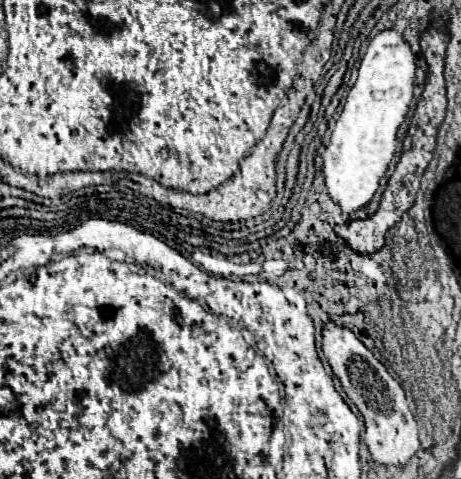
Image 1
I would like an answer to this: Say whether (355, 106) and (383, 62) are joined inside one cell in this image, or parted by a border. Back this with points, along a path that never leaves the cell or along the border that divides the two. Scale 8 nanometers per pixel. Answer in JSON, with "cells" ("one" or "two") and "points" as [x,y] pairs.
{"cells":"one","points":[[365,84]]}

